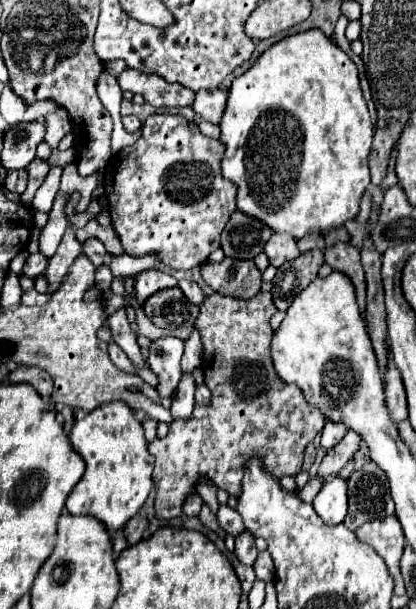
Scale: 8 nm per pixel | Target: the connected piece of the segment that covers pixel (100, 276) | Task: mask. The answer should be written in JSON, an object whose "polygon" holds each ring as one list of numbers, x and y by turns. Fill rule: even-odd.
{"polygon":[[107,264,99,266,97,272,95,272,95,284,97,284,103,292,107,292,109,286,111,286,111,280,113,280,113,274,111,274,109,266,107,266]]}

